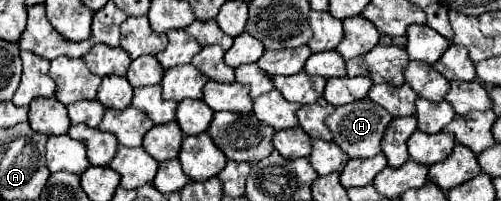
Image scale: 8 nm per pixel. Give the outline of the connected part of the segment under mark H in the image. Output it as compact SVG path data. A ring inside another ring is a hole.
M360 99L348 105L340 105L336 107L336 111L328 117L328 127L334 135L334 143L348 155L348 157L358 157L358 159L368 159L378 155L380 149L380 141L384 135L386 125L392 121L392 115L386 113L386 109L382 109L380 105L376 105L370 99Z

